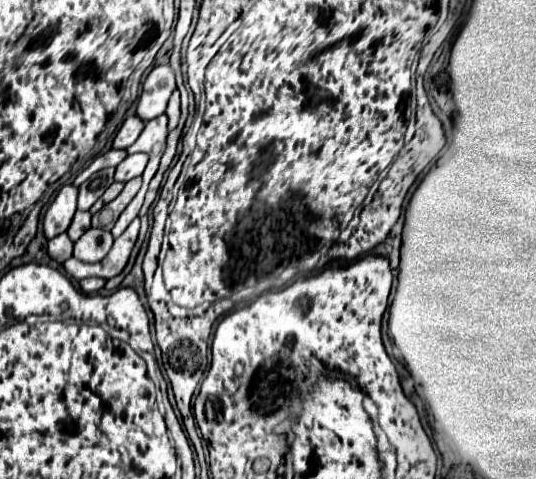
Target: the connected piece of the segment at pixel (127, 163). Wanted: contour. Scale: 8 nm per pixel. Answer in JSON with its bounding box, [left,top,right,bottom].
[115,153,147,183]

